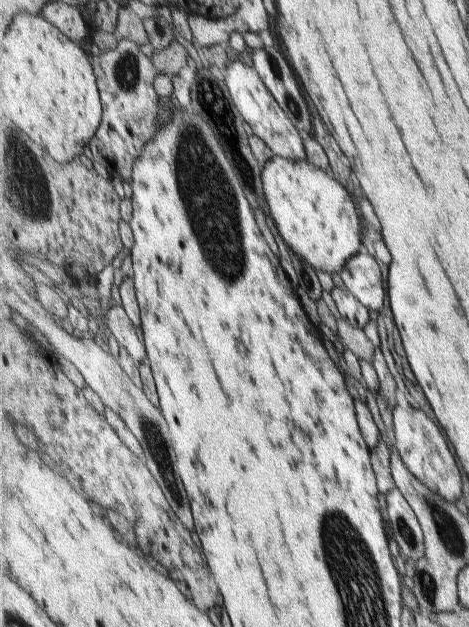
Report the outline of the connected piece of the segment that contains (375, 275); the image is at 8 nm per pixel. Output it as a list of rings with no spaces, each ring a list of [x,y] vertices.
[[[356,254],[340,272],[346,288],[369,310],[379,312],[385,306],[387,290],[379,262],[371,254]]]

